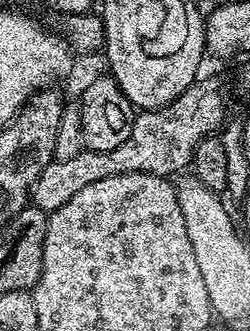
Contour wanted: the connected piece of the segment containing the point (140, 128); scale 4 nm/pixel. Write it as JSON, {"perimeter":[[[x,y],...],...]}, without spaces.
{"perimeter":[[[198,79],[191,87],[187,87],[187,91],[183,91],[183,95],[179,95],[162,109],[138,112],[133,118],[133,126],[127,139],[123,139],[123,143],[119,143],[115,151],[91,151],[84,148],[71,159],[52,160],[33,182],[32,204],[39,206],[48,215],[63,207],[63,203],[67,203],[67,199],[71,199],[75,191],[83,191],[87,183],[95,183],[111,175],[150,173],[172,178],[190,168],[197,144],[204,137],[214,136],[226,121],[224,91],[213,81]]]}

